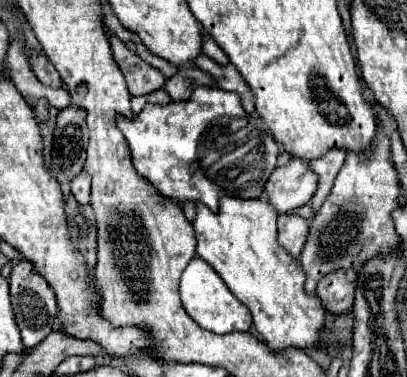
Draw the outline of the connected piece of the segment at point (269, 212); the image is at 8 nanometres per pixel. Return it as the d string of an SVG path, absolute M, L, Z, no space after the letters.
M224 197L220 199L218 211L208 211L204 203L196 203L196 217L192 221L196 233L196 255L212 265L212 269L222 277L232 295L244 303L254 319L254 327L264 337L272 351L284 347L316 347L318 331L324 325L324 307L316 295L304 293L304 271L298 261L294 261L278 243L276 243L276 217L278 213L262 197L258 199L238 199Z

